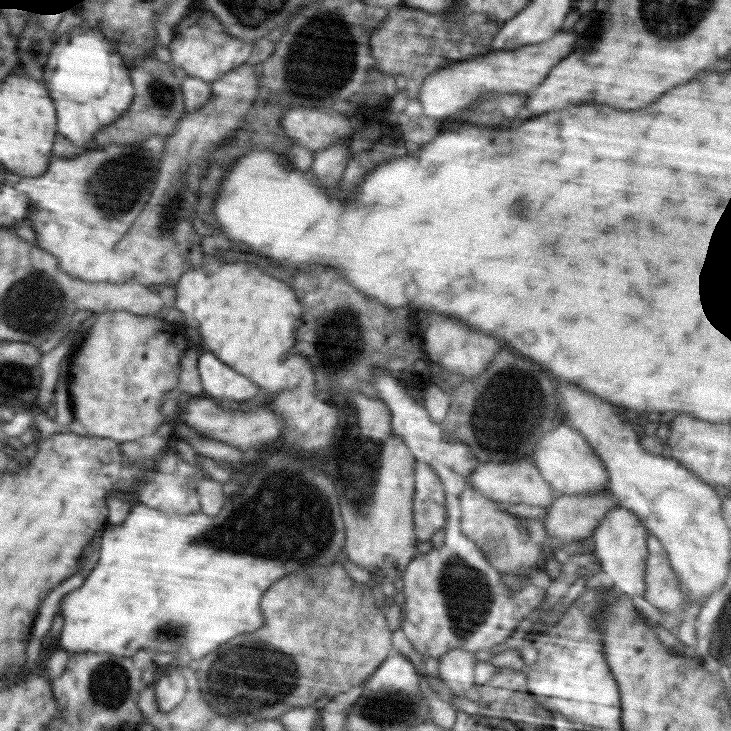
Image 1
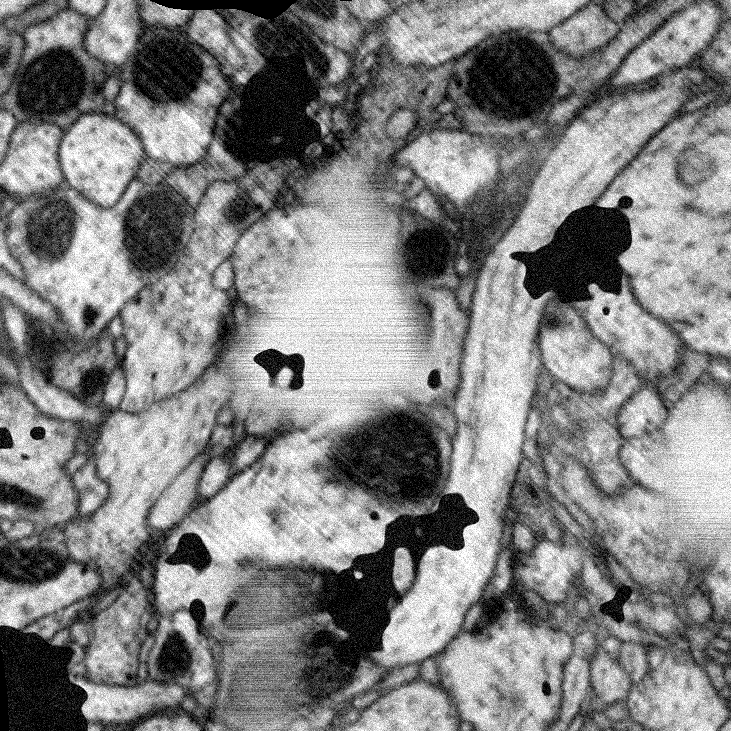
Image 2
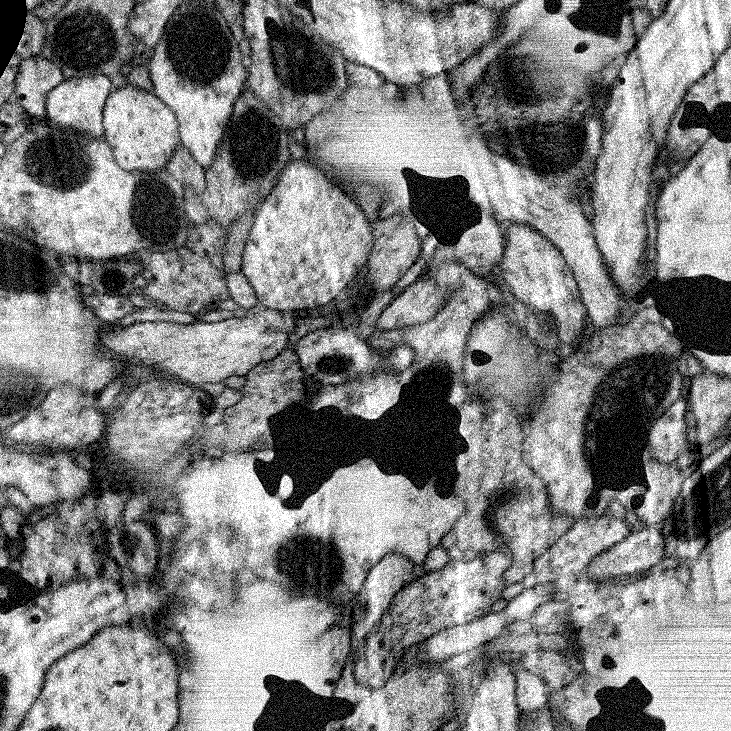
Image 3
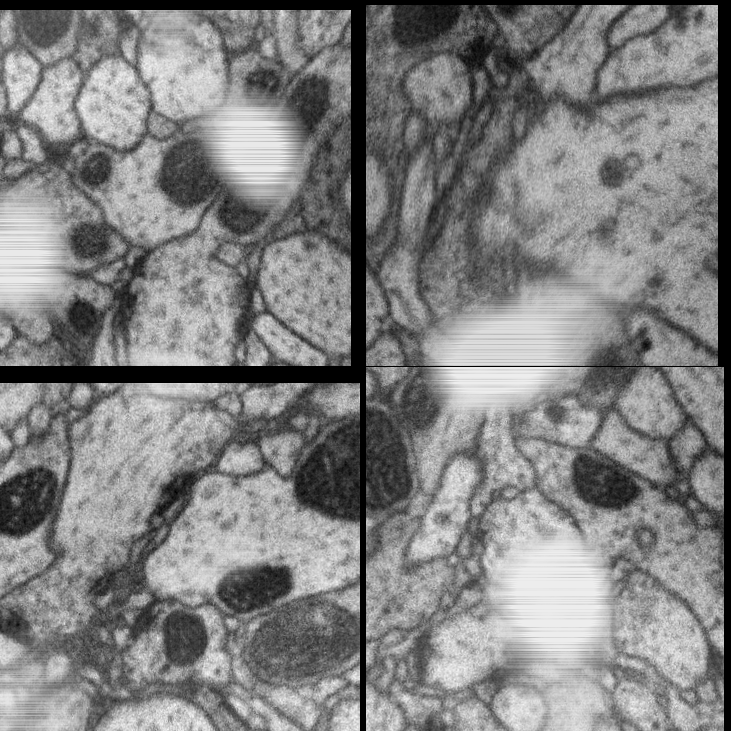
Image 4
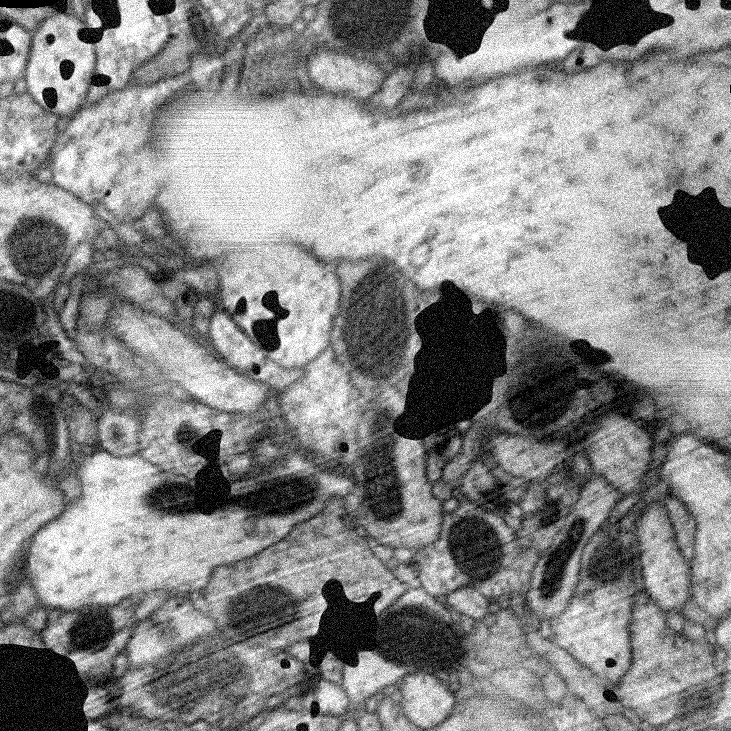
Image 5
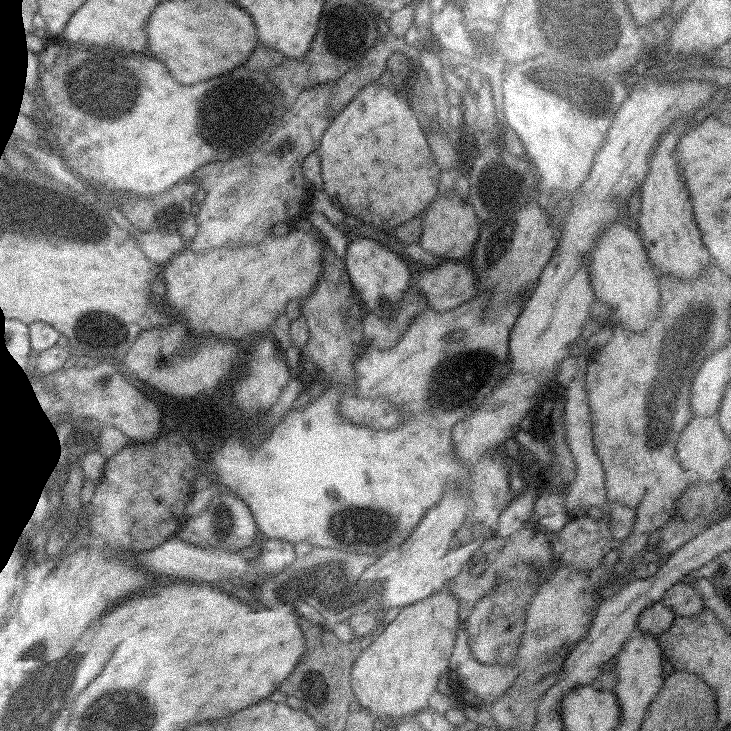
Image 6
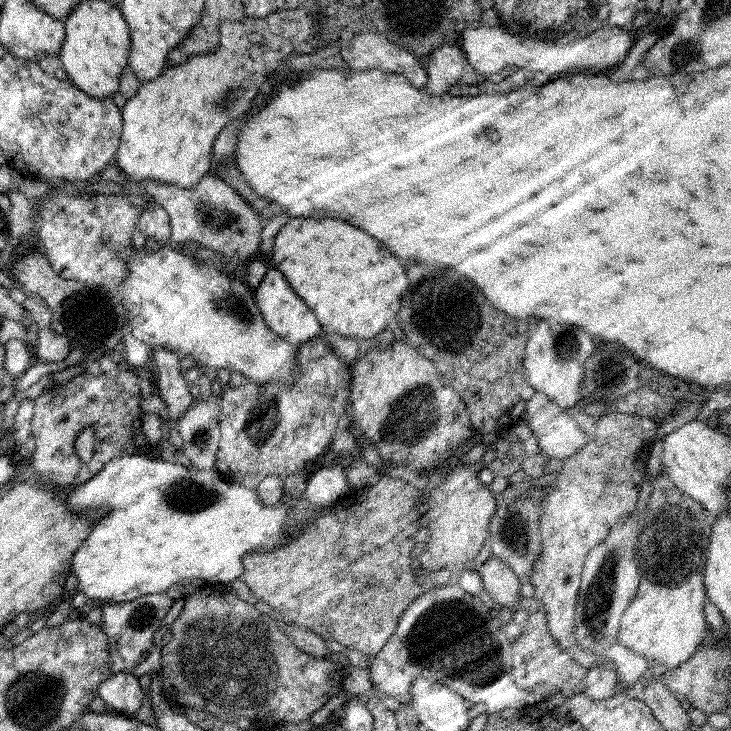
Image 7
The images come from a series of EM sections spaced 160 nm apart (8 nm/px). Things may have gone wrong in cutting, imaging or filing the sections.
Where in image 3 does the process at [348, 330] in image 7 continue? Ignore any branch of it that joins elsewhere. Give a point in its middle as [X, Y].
[306, 256]

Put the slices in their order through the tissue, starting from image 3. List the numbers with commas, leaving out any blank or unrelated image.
3, 6, 2, 4, 1, 5, 7

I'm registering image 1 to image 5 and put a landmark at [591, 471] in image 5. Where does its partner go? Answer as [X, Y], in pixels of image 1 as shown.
[563, 500]

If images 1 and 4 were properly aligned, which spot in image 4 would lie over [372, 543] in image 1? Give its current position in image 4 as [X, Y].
[443, 490]

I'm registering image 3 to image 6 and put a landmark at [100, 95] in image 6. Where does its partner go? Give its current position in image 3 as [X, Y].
[66, 168]

